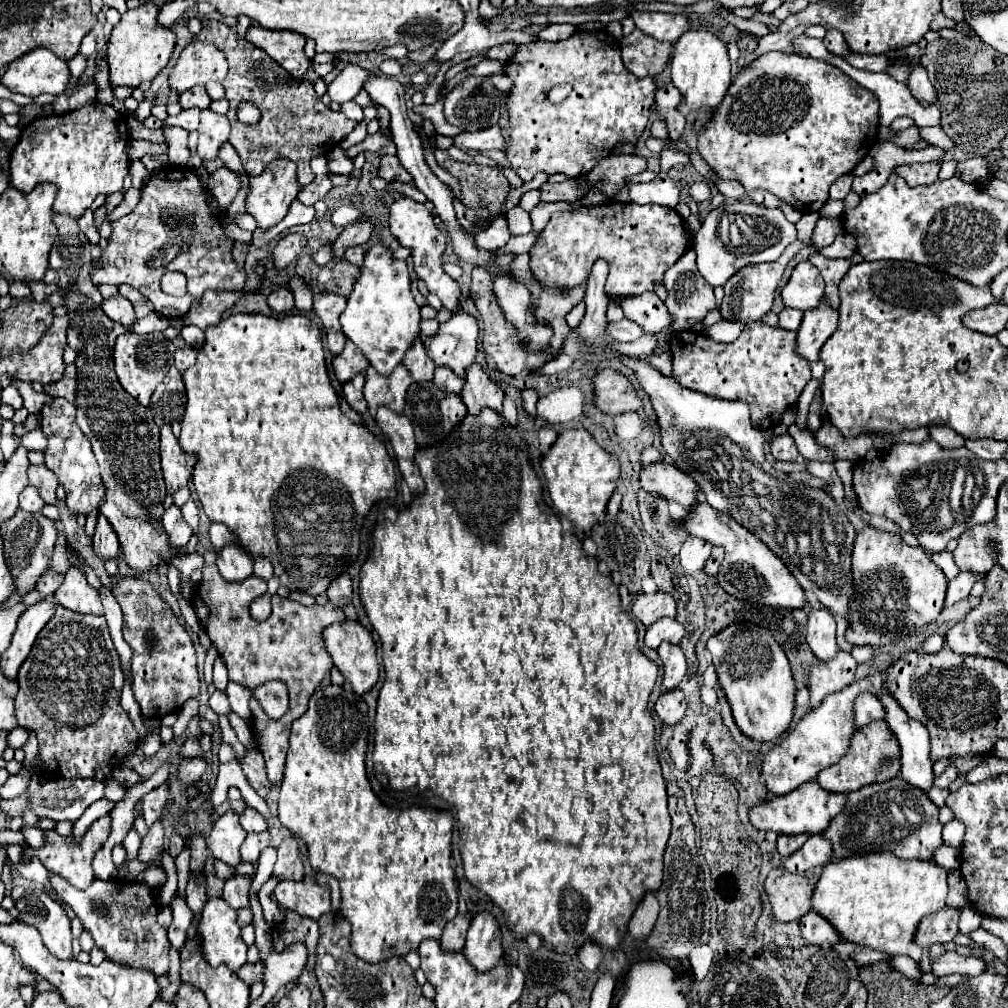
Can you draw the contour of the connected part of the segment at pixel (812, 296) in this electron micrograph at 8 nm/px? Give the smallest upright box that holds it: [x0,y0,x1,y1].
[781,261,825,311]

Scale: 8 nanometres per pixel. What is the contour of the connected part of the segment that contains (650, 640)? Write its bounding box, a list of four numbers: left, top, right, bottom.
[645,617,685,649]

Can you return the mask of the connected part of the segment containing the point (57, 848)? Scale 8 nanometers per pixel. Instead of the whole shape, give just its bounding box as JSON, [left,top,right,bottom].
[22,815,111,889]

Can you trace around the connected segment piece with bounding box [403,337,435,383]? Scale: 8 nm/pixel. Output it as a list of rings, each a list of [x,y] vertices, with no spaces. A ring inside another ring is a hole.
[[[421,337],[415,339],[415,341],[413,341],[413,347],[407,349],[403,363],[405,363],[405,367],[409,369],[409,373],[411,373],[411,377],[413,377],[415,381],[421,383],[421,381],[431,381],[431,379],[433,379],[435,363],[427,357]]]

